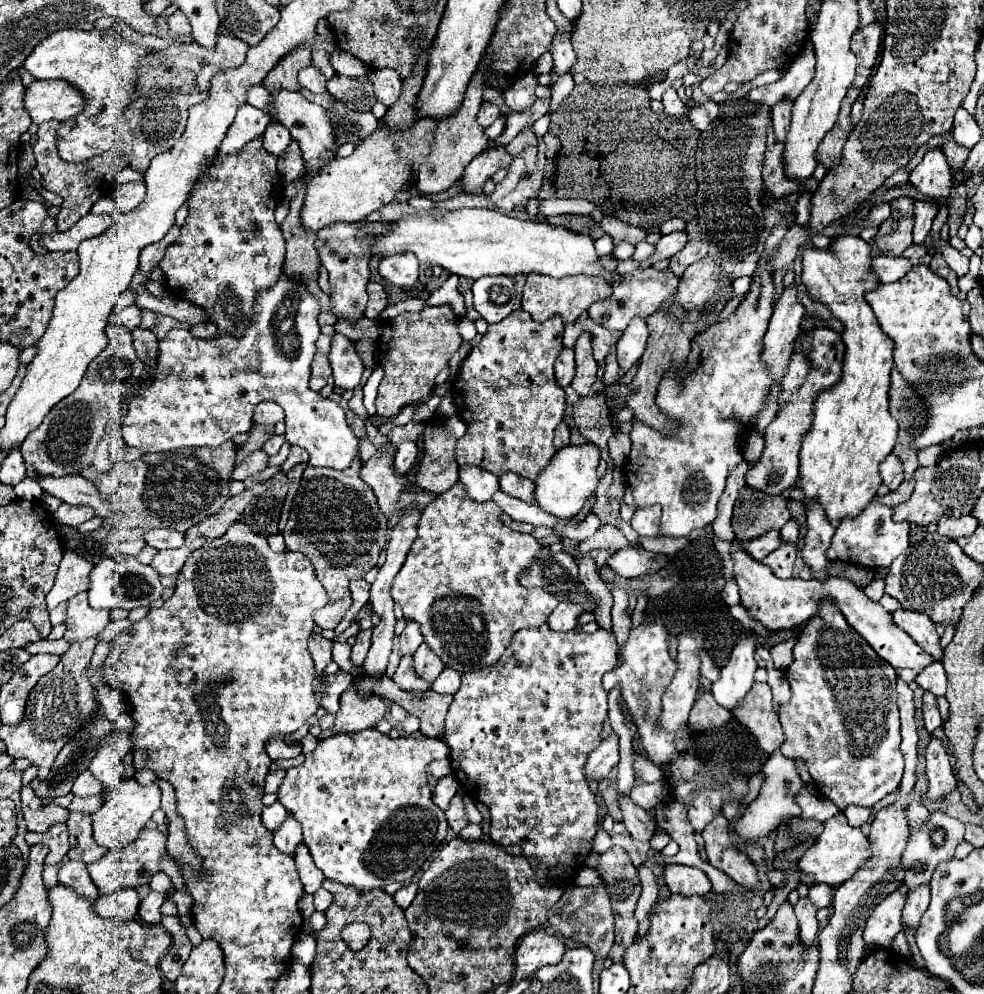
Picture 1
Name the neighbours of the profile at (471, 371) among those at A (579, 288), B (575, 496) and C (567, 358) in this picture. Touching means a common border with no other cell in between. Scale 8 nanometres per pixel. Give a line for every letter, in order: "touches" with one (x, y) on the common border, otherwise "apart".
A: touches (545, 320)
B: touches (545, 466)
C: touches (554, 370)

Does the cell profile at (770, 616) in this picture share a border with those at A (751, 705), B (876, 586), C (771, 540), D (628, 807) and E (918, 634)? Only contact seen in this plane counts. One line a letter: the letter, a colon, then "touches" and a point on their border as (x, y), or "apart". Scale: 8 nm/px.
A: apart
B: touches (868, 597)
C: touches (748, 553)
D: apart
E: touches (911, 637)

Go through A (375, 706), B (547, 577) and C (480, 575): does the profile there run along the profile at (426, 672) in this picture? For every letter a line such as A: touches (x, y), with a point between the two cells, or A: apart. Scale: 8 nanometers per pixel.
A: apart
B: apart
C: touches (435, 653)

